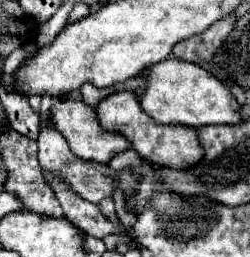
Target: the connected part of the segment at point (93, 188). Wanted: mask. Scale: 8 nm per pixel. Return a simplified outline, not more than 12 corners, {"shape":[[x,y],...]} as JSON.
{"shape":[[41,97],[38,160],[80,198],[112,196],[112,178],[70,154]]}

